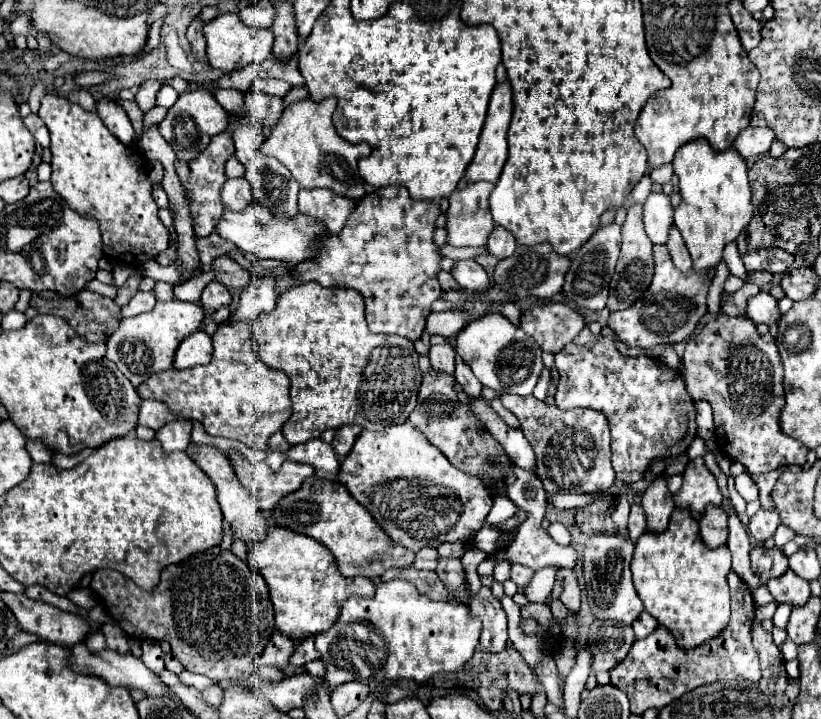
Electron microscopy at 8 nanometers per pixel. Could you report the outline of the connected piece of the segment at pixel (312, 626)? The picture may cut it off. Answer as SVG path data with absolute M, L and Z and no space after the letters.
M270 528L262 542L248 548L247 563L266 578L274 604L276 628L292 640L304 640L326 632L338 620L342 602L348 600L348 596L372 596L376 588L368 578L340 576L336 560L332 560L332 552L328 552L324 544L286 528Z

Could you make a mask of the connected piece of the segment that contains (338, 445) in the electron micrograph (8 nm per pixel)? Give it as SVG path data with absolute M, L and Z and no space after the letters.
M342 426L336 430L334 440L332 440L332 448L340 460L344 460L344 456L352 450L352 444L356 442L360 430L362 430L360 426Z

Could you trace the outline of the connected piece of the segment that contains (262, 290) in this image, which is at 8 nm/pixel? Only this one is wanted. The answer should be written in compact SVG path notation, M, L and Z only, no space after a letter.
M268 276L260 280L252 280L244 288L240 304L232 312L232 320L254 324L260 314L266 314L276 306L276 300L278 300L278 294L274 290L274 280L270 280Z

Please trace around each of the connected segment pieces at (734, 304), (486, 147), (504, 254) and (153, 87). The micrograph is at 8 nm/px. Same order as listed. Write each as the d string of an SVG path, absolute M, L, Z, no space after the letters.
M744 284L738 292L734 292L732 296L726 296L722 294L722 302L720 302L720 310L726 314L726 316L742 316L746 318L746 300L752 296L752 294L758 294L760 288L756 284Z
M496 84L492 98L490 98L490 108L486 114L486 122L480 134L480 142L476 148L476 156L472 164L468 166L468 172L464 174L466 180L470 182L498 182L498 176L502 172L502 166L508 156L508 142L506 142L506 132L510 126L510 116L512 116L512 90L510 84Z
M496 226L492 230L492 234L488 236L486 250L488 250L488 254L492 254L496 258L508 258L516 250L516 240L514 240L514 236L506 228Z
M147 80L142 86L140 86L140 90L138 90L138 94L136 94L136 104L140 106L140 110L142 112L148 112L152 106L154 106L154 102L156 102L156 92L160 90L162 84L157 80Z

